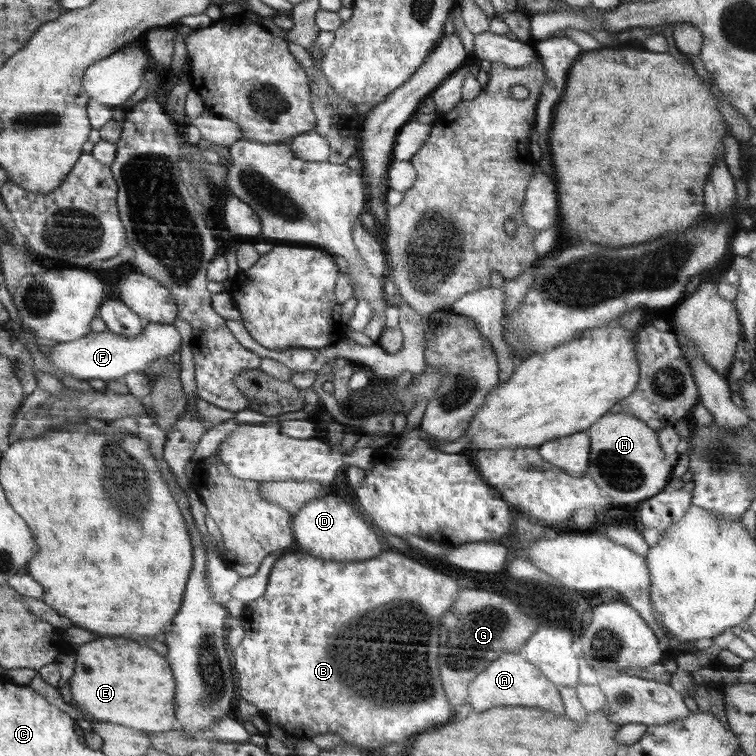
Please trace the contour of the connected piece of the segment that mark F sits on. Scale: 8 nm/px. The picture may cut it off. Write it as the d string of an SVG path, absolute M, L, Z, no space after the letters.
M146 322L145 330L138 336L127 337L108 330L91 332L80 340L54 345L52 351L45 355L57 369L78 380L100 378L120 381L130 372L144 373L151 362L161 356L173 356L180 350L181 344L182 336L173 324Z

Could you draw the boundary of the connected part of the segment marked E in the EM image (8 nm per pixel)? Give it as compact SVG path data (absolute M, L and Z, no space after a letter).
M100 638L92 640L88 644L82 644L74 650L76 664L74 675L70 678L70 688L73 700L84 710L88 710L98 720L116 722L134 730L148 732L168 732L169 730L181 730L183 726L174 716L174 676L168 666L168 660L154 652L148 646L140 646L128 638Z

